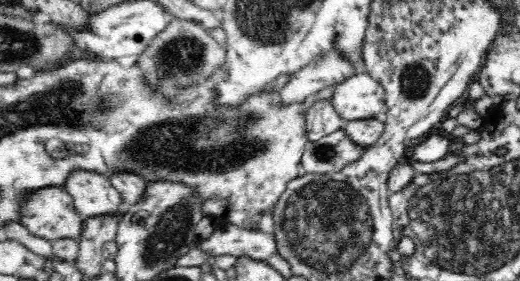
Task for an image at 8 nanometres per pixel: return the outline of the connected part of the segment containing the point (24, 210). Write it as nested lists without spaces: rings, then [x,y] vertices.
[[[48,187],[30,193],[21,202],[21,223],[37,237],[50,242],[60,239],[78,241],[83,227],[83,218],[75,209],[72,195],[58,187]]]

